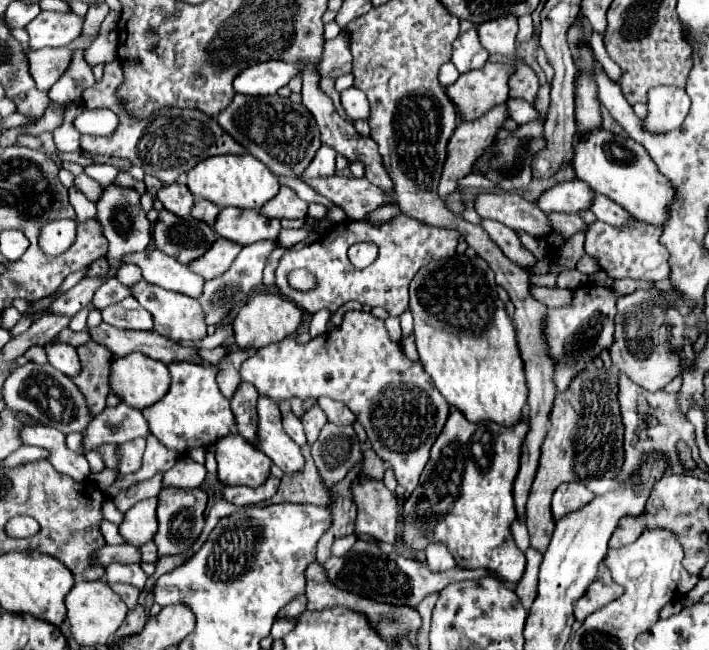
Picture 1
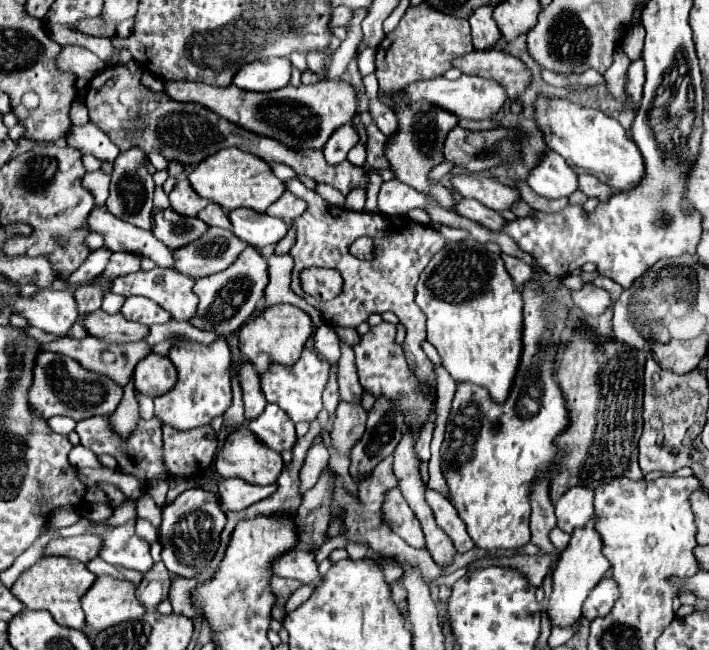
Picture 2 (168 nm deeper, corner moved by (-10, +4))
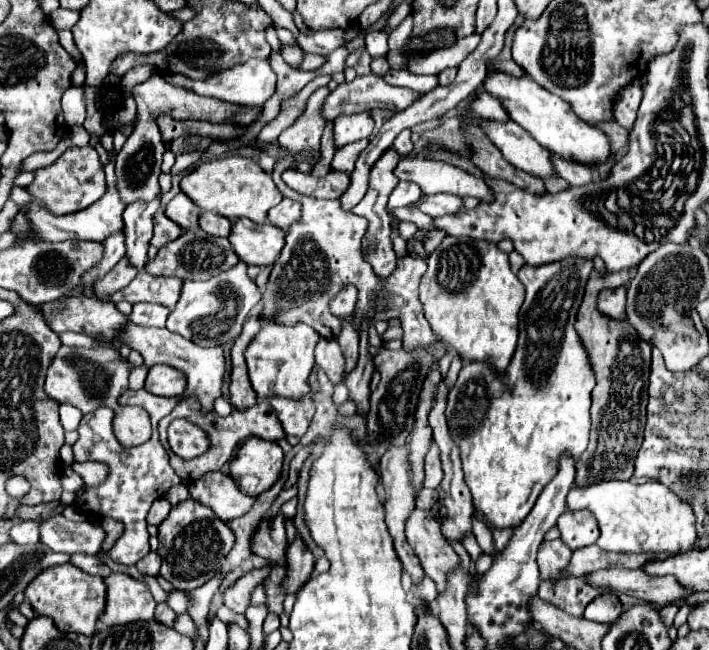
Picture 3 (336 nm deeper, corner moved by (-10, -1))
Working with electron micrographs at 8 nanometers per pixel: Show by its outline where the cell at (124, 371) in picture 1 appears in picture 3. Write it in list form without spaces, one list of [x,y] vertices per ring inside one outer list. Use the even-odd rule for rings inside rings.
[[[155,365],[149,369],[145,387],[153,395],[161,397],[181,397],[187,387],[187,377],[175,367],[169,365]]]

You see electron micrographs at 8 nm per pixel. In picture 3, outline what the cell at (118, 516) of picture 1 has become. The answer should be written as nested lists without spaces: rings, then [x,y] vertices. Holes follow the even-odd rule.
[[[75,463],[71,465],[71,469],[83,479],[87,487],[99,485],[99,481],[103,481],[103,477],[107,475],[107,467],[103,467],[103,463]]]

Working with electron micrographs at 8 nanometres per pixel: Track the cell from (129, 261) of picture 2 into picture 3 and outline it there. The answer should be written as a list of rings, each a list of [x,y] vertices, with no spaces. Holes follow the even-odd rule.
[[[161,193],[155,201],[133,201],[123,213],[125,235],[127,235],[127,257],[137,269],[147,263],[147,247],[153,237],[153,213],[159,209]]]

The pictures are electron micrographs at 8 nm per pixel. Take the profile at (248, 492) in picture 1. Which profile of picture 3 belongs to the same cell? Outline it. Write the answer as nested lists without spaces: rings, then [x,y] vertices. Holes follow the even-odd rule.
[[[211,471],[189,485],[191,497],[209,507],[221,521],[231,521],[249,511],[255,497],[249,497],[235,487],[235,481],[225,471]]]

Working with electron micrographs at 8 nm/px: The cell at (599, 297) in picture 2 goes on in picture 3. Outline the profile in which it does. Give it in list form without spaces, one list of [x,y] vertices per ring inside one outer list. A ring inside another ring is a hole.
[[[625,287],[609,289],[599,295],[599,311],[613,317],[613,319],[623,319],[625,317]]]

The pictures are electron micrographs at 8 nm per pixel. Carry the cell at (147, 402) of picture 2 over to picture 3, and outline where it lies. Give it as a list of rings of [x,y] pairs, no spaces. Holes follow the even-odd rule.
[[[145,365],[134,367],[129,375],[129,388],[133,391],[143,388],[148,371]]]

